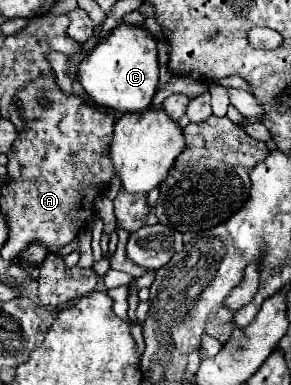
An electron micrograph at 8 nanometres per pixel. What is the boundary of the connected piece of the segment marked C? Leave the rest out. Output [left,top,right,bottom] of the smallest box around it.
[77,21,159,113]

